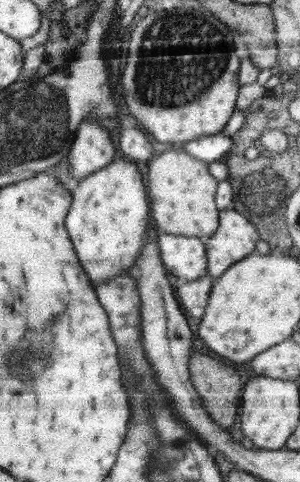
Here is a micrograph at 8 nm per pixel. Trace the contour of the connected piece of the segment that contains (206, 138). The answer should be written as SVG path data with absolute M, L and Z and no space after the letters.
M220 132L219 135L203 135L197 139L184 142L181 146L189 155L195 159L212 161L223 159L227 155L229 148L233 145L233 140Z

